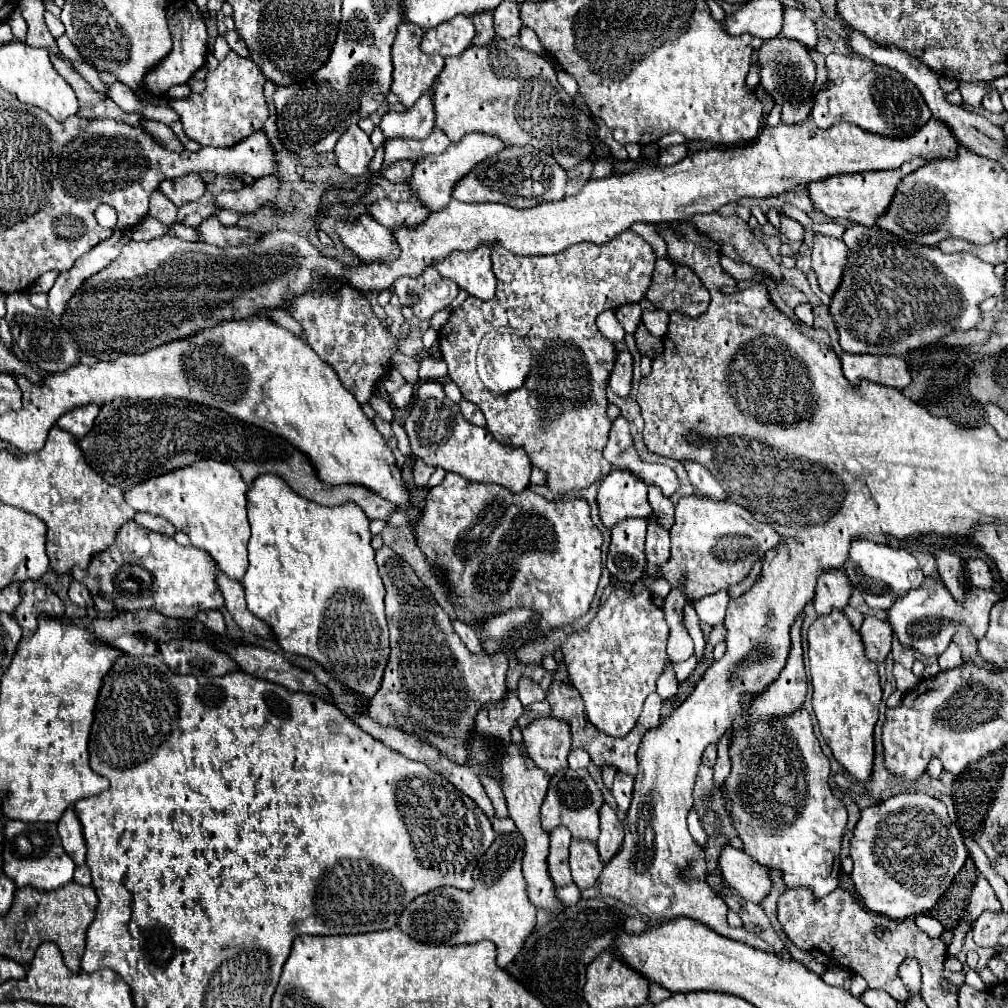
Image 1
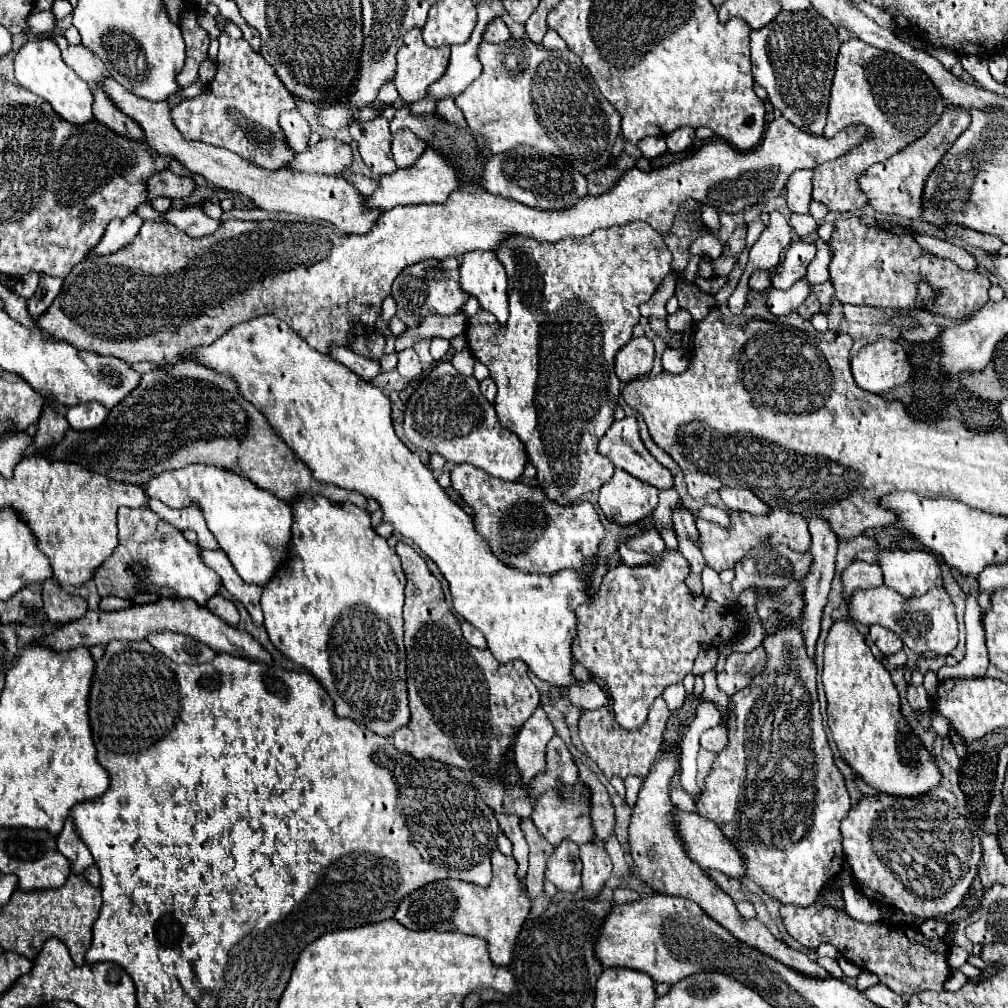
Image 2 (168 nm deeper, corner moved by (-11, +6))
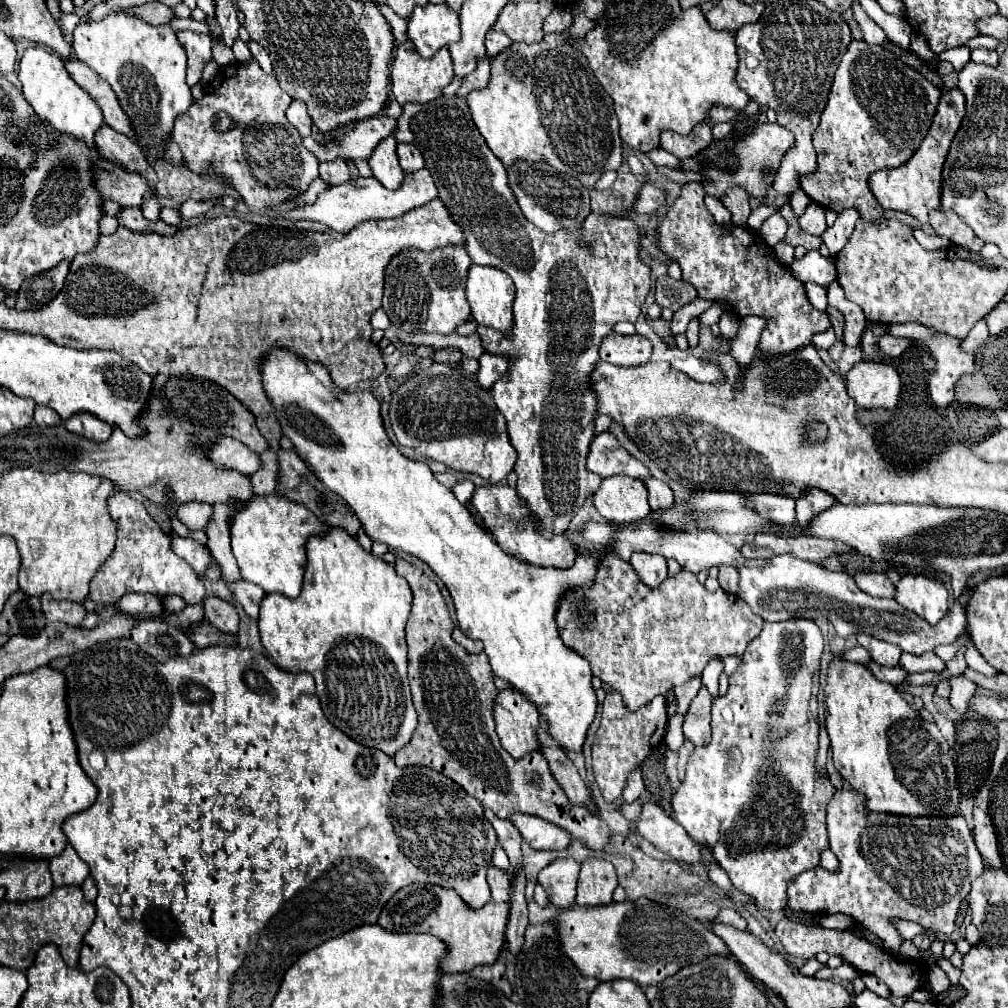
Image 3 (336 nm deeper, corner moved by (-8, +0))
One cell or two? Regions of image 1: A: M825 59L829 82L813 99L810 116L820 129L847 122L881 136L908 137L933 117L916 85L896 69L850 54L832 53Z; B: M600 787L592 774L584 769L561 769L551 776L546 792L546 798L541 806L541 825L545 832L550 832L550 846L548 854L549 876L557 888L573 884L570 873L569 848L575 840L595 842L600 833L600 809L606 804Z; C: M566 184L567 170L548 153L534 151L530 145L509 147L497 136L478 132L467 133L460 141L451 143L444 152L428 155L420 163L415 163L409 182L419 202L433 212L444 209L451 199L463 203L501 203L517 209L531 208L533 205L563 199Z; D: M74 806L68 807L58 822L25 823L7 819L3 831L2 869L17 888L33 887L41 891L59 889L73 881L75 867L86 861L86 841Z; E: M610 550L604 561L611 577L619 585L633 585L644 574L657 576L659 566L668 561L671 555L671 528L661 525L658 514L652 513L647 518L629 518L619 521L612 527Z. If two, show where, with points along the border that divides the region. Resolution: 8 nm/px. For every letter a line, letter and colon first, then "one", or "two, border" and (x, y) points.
A: one
B: two, border (550, 832), (562, 824), (574, 838)
C: two, border (506, 145), (502, 150), (478, 162), (464, 174), (450, 191), (452, 198)
D: two, border (57, 822), (56, 831), (59, 834), (60, 843), (76, 866)
E: two, border (647, 518), (644, 544), (646, 556), (645, 573)

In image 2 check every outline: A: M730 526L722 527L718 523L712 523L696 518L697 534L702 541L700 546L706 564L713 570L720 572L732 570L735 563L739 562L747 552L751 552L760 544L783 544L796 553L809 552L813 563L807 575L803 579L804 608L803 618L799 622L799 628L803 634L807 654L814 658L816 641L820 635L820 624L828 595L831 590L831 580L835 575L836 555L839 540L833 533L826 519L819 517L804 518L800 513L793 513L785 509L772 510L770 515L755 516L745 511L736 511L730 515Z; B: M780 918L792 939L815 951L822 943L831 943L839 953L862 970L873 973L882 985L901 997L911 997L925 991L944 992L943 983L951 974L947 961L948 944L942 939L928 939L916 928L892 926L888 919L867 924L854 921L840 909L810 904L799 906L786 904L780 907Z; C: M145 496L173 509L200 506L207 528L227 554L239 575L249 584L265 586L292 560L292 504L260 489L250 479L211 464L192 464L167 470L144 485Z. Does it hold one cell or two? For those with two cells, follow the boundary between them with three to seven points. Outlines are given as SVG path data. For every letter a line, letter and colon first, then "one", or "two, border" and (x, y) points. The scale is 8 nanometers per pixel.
A: two, border (806, 518), (805, 521), (811, 539), (808, 551)
B: one
C: one

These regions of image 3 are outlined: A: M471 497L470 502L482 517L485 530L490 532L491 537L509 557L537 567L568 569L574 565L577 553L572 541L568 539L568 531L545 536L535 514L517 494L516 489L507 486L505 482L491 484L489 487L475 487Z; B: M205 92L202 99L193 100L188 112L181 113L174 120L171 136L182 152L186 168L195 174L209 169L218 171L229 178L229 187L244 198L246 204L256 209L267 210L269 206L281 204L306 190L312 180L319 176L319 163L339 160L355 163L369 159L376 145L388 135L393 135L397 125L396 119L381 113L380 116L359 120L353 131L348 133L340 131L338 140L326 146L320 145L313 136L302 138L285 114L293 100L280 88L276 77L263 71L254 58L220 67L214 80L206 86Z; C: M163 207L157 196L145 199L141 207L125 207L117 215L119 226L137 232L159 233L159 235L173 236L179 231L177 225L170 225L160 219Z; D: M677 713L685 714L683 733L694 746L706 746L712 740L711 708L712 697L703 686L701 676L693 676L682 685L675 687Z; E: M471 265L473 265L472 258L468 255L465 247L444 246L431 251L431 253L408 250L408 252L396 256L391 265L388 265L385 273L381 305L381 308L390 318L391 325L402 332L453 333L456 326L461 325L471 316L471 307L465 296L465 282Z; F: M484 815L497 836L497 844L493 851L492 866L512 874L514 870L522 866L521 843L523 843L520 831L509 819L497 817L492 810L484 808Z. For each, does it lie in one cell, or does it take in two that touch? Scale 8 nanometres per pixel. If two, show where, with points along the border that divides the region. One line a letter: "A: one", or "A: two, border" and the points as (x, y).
A: one
B: two, border (303, 138), (303, 146), (319, 162)
C: two, border (141, 207), (142, 213), (150, 220), (159, 218)
D: two, border (702, 685), (691, 699), (685, 713)
E: one
F: two, border (497, 844), (503, 848), (508, 857), (509, 871)

